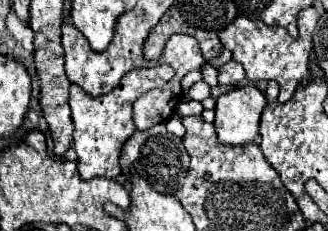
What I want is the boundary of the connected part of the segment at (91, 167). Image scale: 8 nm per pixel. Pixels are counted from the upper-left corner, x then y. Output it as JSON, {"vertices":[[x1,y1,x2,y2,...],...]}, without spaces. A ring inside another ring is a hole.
{"vertices":[[156,65,150,69,134,69,126,73,120,79,120,85,112,89,104,97,90,97,88,93,80,91,78,85,70,87,70,107,72,107,72,121,76,125,74,129,74,149,78,153,78,171,82,179,92,177,108,177,116,179,120,175,120,151,124,143,132,137,136,131,134,119,132,119,132,103,144,93,154,87,162,87,174,77,172,67,168,65]]}

